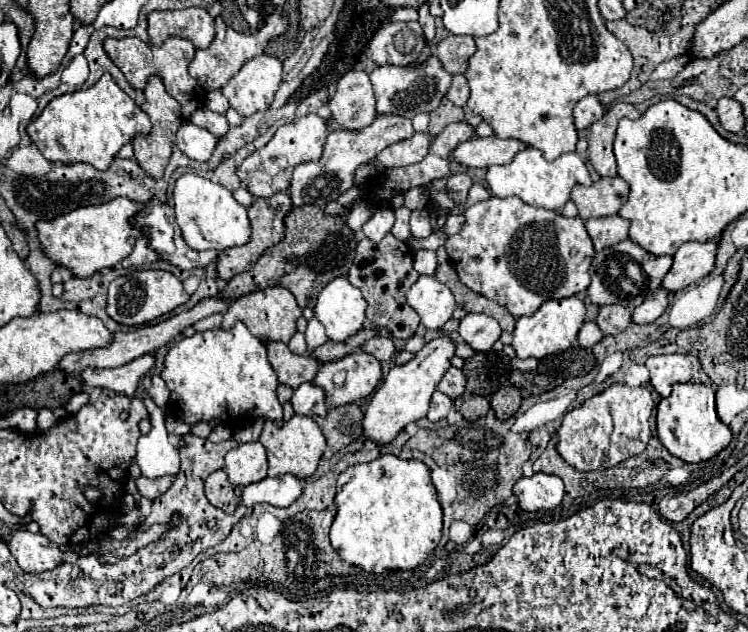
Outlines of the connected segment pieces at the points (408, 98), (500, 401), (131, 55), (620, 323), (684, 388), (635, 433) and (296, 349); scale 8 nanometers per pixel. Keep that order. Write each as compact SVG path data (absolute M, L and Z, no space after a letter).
M433 54L433 58L429 58L429 62L425 62L425 66L419 66L417 70L409 70L409 68L399 68L399 66L379 66L371 72L371 82L373 82L373 90L377 96L377 114L397 114L403 118L413 118L419 112L431 112L439 106L441 98L447 94L449 90L449 82L451 82L451 74L443 70L439 58Z
M505 386L491 398L491 408L499 420L509 420L521 406L521 392L513 386Z
M169 36L161 46L153 46L153 44L143 42L139 38L107 38L103 46L105 46L105 52L109 54L109 58L117 64L117 68L125 74L125 78L129 80L129 84L133 88L143 88L147 78L151 74L157 74L165 82L167 92L175 100L179 100L181 110L183 110L183 118L189 118L189 114L193 110L197 110L205 104L205 92L199 88L197 80L191 78L187 72L187 66L195 54L195 46L191 40L179 38L179 36Z
M619 304L601 306L595 322L603 334L619 334L629 326L631 310L627 306L619 306Z
M701 382L675 384L671 396L657 406L657 436L661 444L685 462L703 462L717 456L731 442L731 430L719 420L715 410L715 390Z
M613 384L605 392L589 398L583 406L573 408L565 414L563 424L557 430L557 450L563 460L577 470L587 472L597 468L611 468L621 460L645 450L651 438L651 410L653 398L647 388L629 388L625 384Z
M295 332L287 346L289 346L289 350L291 350L293 354L301 354L301 356L307 356L307 354L309 354L307 344L305 344L305 336L303 336L301 332Z

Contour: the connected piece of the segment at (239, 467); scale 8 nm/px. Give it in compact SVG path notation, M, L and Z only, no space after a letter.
M261 442L239 444L225 456L223 470L235 486L249 486L267 476L267 456Z

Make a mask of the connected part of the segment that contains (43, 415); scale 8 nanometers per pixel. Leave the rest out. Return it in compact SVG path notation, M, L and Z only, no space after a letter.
M43 408L43 410L39 412L39 416L37 416L37 428L39 428L39 430L49 430L53 424L55 424L53 412L51 412L49 408Z

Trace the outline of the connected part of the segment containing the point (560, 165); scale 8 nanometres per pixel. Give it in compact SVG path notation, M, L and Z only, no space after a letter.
M525 148L521 154L517 154L517 158L513 158L509 166L491 166L485 178L493 196L499 198L519 196L525 204L541 206L547 210L561 210L567 204L571 188L575 184L583 184L583 186L591 184L589 170L577 152L567 152L561 154L557 160L547 162L541 150L535 148Z

